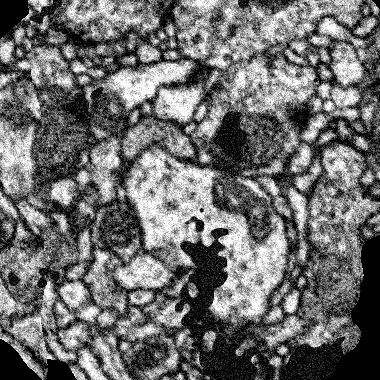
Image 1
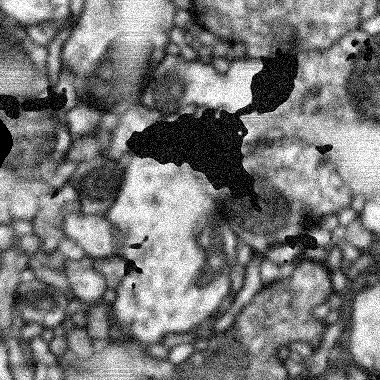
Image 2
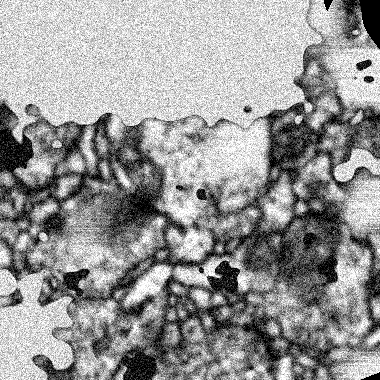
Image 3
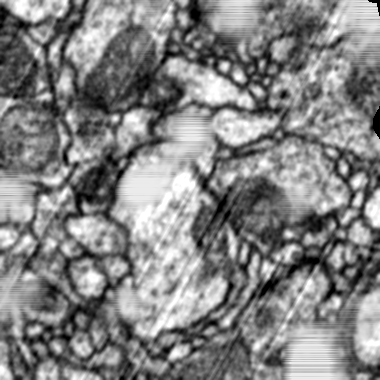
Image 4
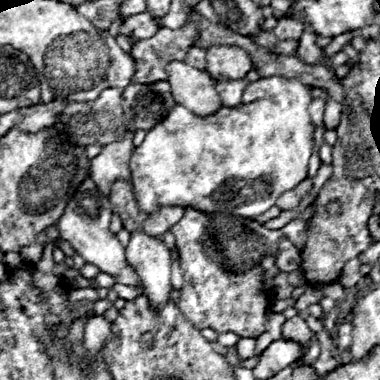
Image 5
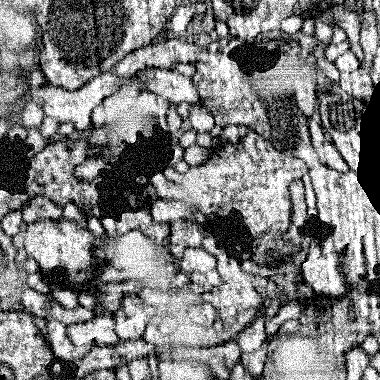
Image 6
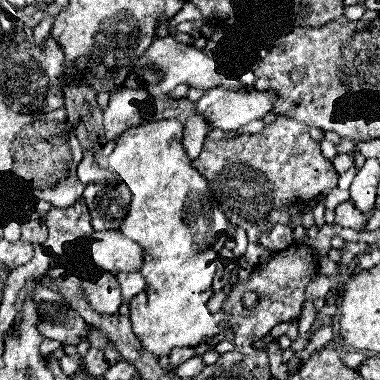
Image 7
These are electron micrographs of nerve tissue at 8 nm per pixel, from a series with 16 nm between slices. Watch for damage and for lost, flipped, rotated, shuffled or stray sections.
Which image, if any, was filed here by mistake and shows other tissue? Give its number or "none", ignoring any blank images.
6

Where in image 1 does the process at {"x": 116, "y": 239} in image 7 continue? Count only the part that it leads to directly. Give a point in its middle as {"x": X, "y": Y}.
{"x": 145, "y": 271}

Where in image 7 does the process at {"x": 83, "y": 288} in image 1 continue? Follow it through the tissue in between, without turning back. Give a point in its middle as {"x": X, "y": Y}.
{"x": 34, "y": 232}

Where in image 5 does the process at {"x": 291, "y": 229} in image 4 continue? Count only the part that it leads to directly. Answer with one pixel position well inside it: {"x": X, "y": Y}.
{"x": 228, "y": 263}

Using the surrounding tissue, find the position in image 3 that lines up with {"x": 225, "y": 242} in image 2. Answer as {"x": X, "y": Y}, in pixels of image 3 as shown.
{"x": 126, "y": 174}

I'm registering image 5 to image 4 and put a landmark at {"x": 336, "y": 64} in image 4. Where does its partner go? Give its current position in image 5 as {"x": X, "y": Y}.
{"x": 131, "y": 374}

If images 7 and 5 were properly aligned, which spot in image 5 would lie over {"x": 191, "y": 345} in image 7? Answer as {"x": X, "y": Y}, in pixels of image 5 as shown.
{"x": 311, "y": 124}

